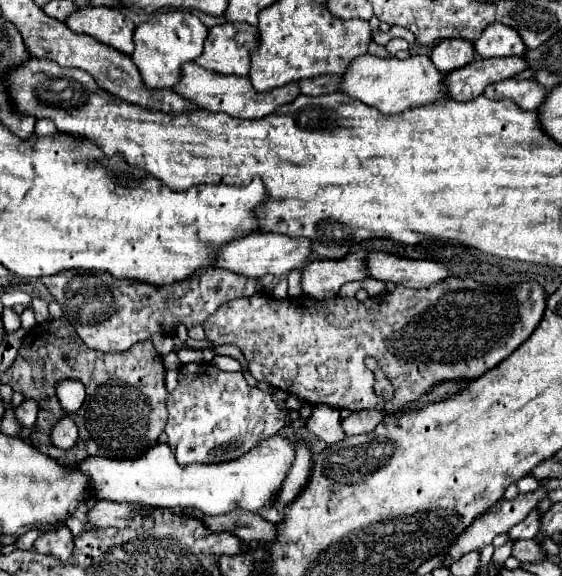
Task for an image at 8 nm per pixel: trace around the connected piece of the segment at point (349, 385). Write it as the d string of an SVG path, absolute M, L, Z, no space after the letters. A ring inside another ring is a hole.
M448 277L426 289L408 289L396 285L394 291L378 297L358 301L356 297L332 297L332 299L308 299L306 295L276 299L272 295L252 295L234 299L222 305L212 317L204 321L206 337L214 345L236 345L246 361L250 375L258 383L268 383L276 389L296 395L310 405L330 405L336 409L380 409L384 413L400 409L406 403L420 399L434 385L470 381L484 375L488 369L504 361L514 349L518 349L538 327L546 309L546 291L536 281L526 281L510 289L496 291L486 283L478 283L470 277ZM374 357L386 377L394 385L394 399L380 399L372 389L372 379L366 379L364 359Z

